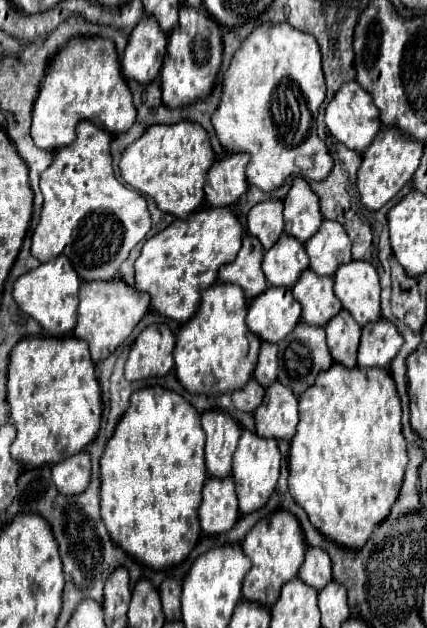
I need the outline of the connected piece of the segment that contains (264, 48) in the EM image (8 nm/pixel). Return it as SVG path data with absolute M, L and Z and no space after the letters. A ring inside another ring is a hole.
M261 23L249 33L239 51L233 55L231 65L223 77L221 101L211 117L211 123L227 153L247 151L251 155L247 165L247 181L257 185L261 191L271 191L283 185L289 175L323 181L333 167L325 143L317 137L317 115L323 101L325 81L321 71L321 53L315 37L291 27L289 23ZM299 159L309 159L309 163L297 163Z

